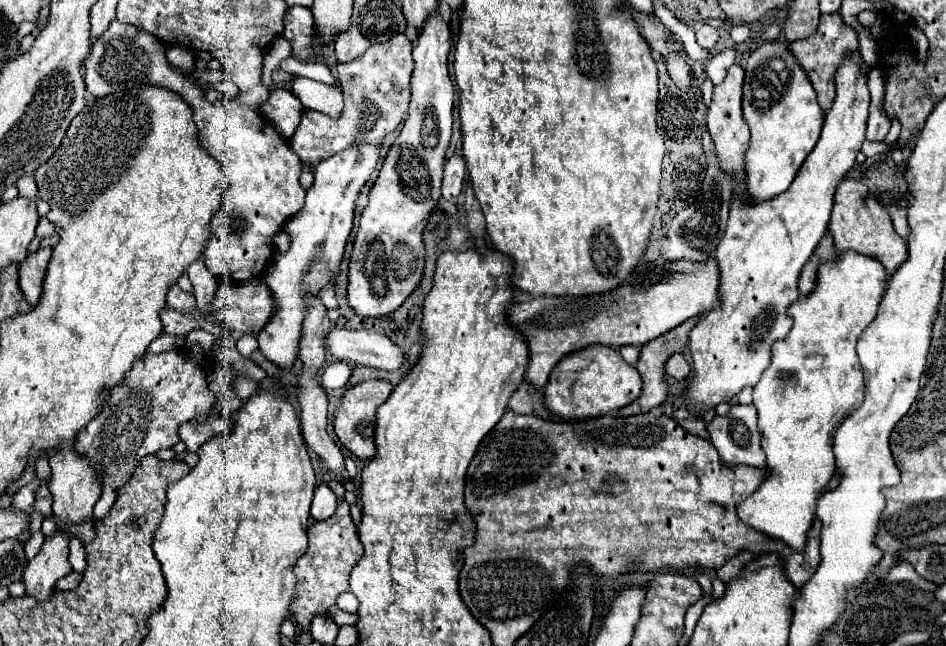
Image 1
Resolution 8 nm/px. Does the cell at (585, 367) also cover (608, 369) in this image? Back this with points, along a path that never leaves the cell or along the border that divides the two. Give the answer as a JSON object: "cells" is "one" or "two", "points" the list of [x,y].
{"cells":"one","points":[[596,350]]}

